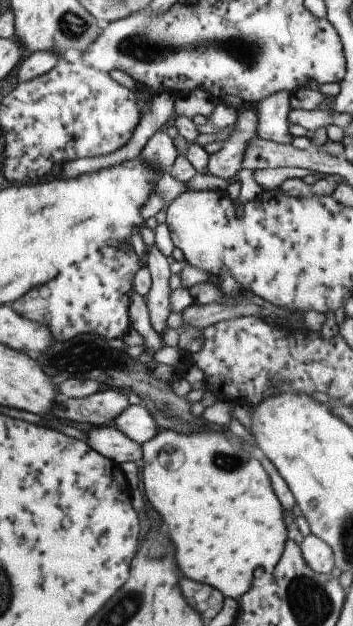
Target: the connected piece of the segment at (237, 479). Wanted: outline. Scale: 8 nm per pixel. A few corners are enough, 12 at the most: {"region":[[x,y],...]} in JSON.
{"region":[[157,426],[144,495],[192,581],[236,600],[287,540],[222,432]]}

